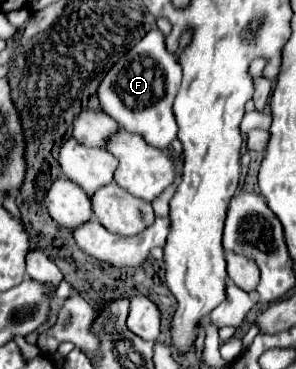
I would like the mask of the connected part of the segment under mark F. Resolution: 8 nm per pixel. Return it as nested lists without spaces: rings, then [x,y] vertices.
[[[159,29],[149,31],[119,63],[105,75],[97,93],[101,101],[101,109],[109,113],[125,131],[141,133],[145,141],[157,149],[171,149],[171,143],[177,139],[177,123],[173,113],[173,101],[177,97],[177,89],[181,87],[181,67],[177,59],[165,49],[165,37]]]

